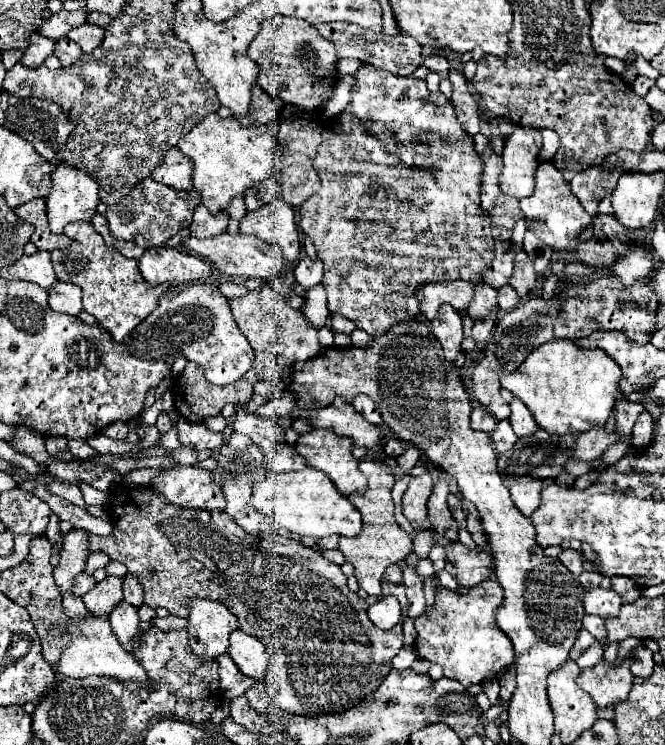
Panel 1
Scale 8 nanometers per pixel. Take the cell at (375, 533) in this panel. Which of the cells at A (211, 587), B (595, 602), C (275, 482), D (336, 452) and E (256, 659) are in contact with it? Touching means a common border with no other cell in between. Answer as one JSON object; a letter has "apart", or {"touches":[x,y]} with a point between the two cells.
{"A":{"touches":[382,577]},"B":"apart","C":{"touches":[360,516]},"D":{"touches":[365,479]},"E":"apart"}

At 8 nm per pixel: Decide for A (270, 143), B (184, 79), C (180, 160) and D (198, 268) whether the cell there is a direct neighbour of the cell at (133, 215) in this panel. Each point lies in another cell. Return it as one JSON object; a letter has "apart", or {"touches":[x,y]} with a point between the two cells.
{"A":{"touches":[199,193]},"B":{"touches":[130,191]},"C":{"touches":[169,185]},"D":{"touches":[153,246]}}

